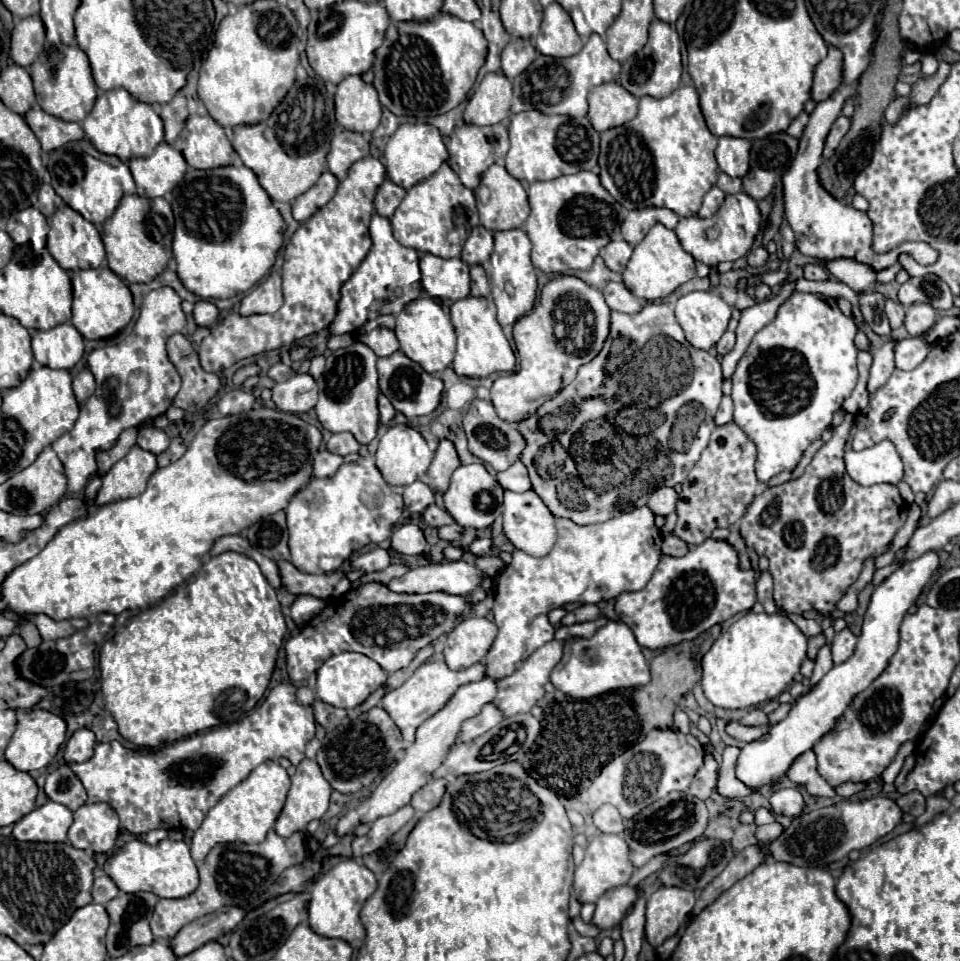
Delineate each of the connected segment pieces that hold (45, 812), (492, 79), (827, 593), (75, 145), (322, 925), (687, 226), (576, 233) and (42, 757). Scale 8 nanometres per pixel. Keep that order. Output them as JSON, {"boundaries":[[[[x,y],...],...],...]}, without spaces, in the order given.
{"boundaries":[[[[48,800],[44,806],[18,820],[12,836],[20,842],[66,842],[70,824],[72,812],[66,806]]],[[[490,72],[470,96],[464,110],[464,122],[476,126],[498,124],[510,116],[510,102],[512,82],[500,72]]],[[[846,414],[844,422],[834,430],[834,436],[814,454],[812,462],[806,466],[806,472],[798,480],[766,488],[742,516],[740,534],[760,556],[768,556],[770,574],[774,576],[774,602],[786,612],[804,614],[806,610],[818,610],[826,614],[836,610],[836,602],[846,588],[856,582],[864,562],[888,552],[894,534],[906,522],[906,502],[900,498],[894,484],[876,484],[866,488],[856,484],[846,474],[842,456],[852,424],[854,416]]],[[[88,138],[82,142],[80,140],[70,142],[50,152],[48,170],[52,174],[52,188],[56,190],[56,194],[92,224],[102,224],[104,220],[108,220],[114,214],[120,198],[124,194],[136,192],[130,168],[124,162],[120,162],[116,156],[106,156],[100,152],[96,152],[94,156],[94,148],[90,146]]],[[[340,860],[328,872],[324,872],[312,886],[310,898],[310,926],[316,934],[326,938],[342,938],[346,942],[364,940],[366,930],[360,922],[360,908],[376,890],[376,876],[356,860]]],[[[738,192],[732,196],[726,196],[724,204],[718,208],[718,212],[712,218],[680,218],[676,226],[676,236],[682,244],[682,248],[698,262],[704,262],[708,266],[716,266],[720,262],[734,262],[748,254],[752,248],[754,236],[760,230],[760,210],[756,200],[752,200],[748,194]]],[[[578,172],[548,182],[532,182],[528,186],[528,200],[532,212],[524,224],[524,230],[532,240],[532,264],[546,274],[564,274],[566,270],[588,270],[594,258],[598,256],[600,248],[612,240],[622,210],[622,206],[606,192],[606,188],[602,188],[600,178],[594,172]]],[[[32,708],[28,712],[18,712],[18,724],[16,724],[16,732],[6,748],[6,760],[22,772],[46,768],[50,764],[50,760],[56,756],[56,752],[60,750],[64,740],[66,740],[66,722],[60,716],[54,716],[52,712],[40,710],[40,708]]]]}

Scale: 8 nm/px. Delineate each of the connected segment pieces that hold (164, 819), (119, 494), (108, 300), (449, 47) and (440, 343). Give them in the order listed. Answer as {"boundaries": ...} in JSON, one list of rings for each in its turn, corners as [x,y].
{"boundaries":[[[[282,682],[276,688],[272,688],[266,696],[266,700],[252,711],[245,714],[238,721],[228,726],[217,726],[206,732],[198,732],[194,736],[182,738],[174,744],[162,746],[162,748],[124,748],[120,742],[108,742],[98,744],[94,750],[94,756],[82,764],[70,764],[72,772],[80,778],[88,792],[88,802],[106,802],[110,804],[118,818],[122,828],[126,828],[132,834],[146,834],[154,828],[164,830],[196,830],[208,810],[236,784],[240,784],[258,764],[266,760],[278,760],[288,758],[294,766],[298,766],[304,760],[304,748],[306,742],[314,738],[314,714],[312,708],[300,706],[296,702],[296,686],[290,682]]],[[[132,446],[132,450],[102,478],[96,504],[110,504],[142,494],[146,490],[148,478],[156,468],[156,456],[152,452]]],[[[110,268],[78,270],[72,276],[72,290],[74,290],[72,324],[74,324],[74,328],[78,328],[78,332],[86,340],[110,338],[110,336],[118,334],[134,316],[132,292],[130,292],[128,284],[120,276],[116,276]]],[[[438,14],[428,22],[390,22],[372,68],[380,104],[396,116],[430,118],[450,112],[468,96],[486,50],[482,30],[452,14]]],[[[418,298],[406,304],[406,308],[396,318],[396,338],[400,342],[400,350],[414,362],[418,362],[426,372],[442,372],[452,364],[454,348],[456,348],[456,334],[450,322],[450,316],[444,308],[432,298]]]]}

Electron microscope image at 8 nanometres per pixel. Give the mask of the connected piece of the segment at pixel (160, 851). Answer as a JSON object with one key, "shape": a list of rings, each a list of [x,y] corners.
{"shape":[[[168,838],[156,846],[142,840],[130,840],[108,858],[104,870],[122,892],[154,892],[158,900],[184,898],[198,886],[198,870],[190,856],[188,844]]]}

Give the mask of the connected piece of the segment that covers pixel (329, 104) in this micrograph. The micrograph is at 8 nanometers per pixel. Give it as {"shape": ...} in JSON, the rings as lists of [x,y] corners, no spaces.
{"shape":[[[312,78],[308,82],[296,82],[286,100],[270,114],[266,122],[254,126],[236,126],[232,148],[240,154],[244,166],[254,170],[262,188],[272,200],[292,202],[310,190],[326,170],[326,154],[330,148],[328,126],[332,136],[336,126],[334,98],[320,80]]]}

